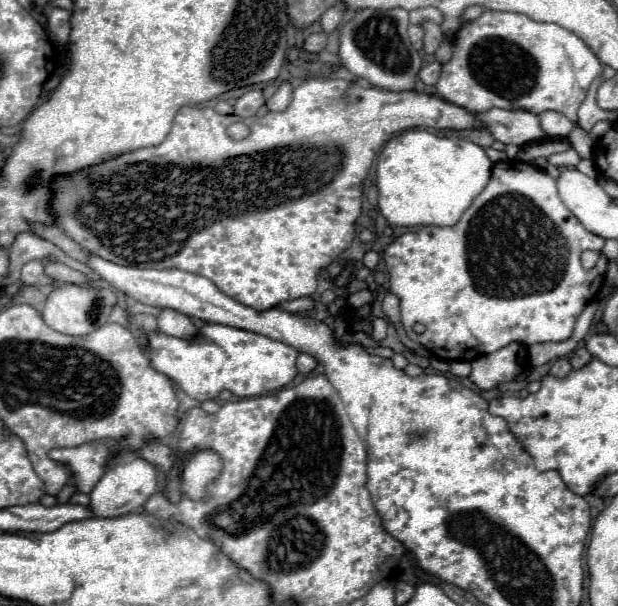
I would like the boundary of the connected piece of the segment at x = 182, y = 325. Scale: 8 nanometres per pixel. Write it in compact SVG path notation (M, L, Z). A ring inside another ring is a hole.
M173 309L161 311L157 327L159 327L159 331L173 335L173 337L179 337L179 339L191 339L199 333L199 329L193 325L193 321L187 315L173 311Z

